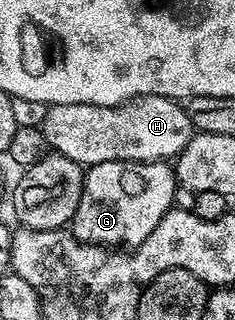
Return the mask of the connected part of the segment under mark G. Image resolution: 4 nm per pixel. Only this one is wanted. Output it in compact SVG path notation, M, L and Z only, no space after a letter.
M104 162L85 170L85 185L81 187L79 204L71 223L71 232L80 242L90 242L93 246L110 248L132 248L143 244L147 236L155 230L155 224L163 220L168 210L174 209L173 194L178 187L174 167L163 162Z

